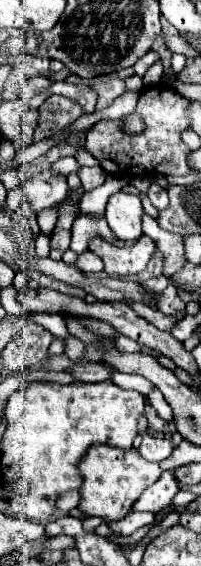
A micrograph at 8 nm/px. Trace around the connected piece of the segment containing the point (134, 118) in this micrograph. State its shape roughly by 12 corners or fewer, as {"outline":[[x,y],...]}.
{"outline":[[137,112],[123,118],[125,134],[141,134],[145,122]]}

